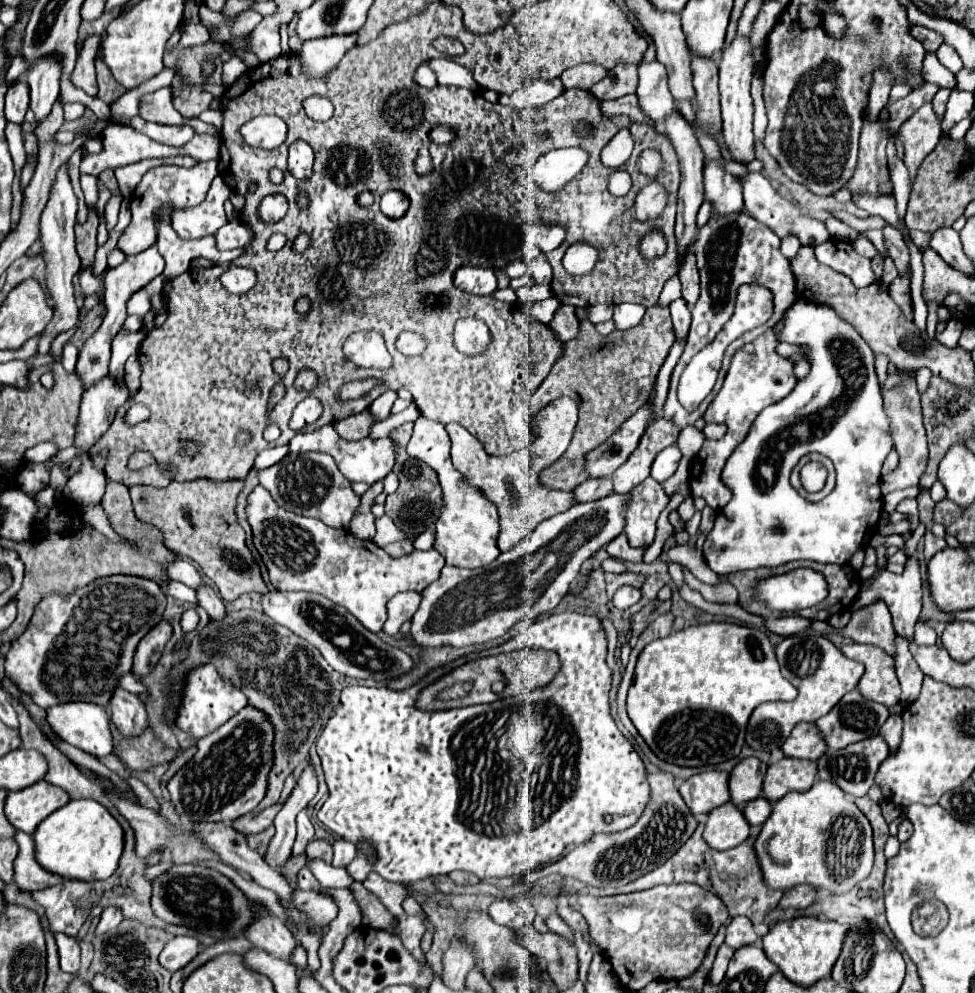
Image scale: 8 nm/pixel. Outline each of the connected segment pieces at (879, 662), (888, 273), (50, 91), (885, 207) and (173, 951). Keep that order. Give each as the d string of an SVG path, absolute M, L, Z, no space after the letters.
M848 643L840 649L848 659L864 663L866 671L858 683L858 691L868 701L878 701L892 707L900 701L900 683L894 669L894 659L874 645Z
M888 257L888 259L884 261L882 283L884 283L884 285L890 285L896 277L898 277L898 271L896 271L896 267L894 267L894 261Z
M44 57L32 63L26 75L30 87L30 109L34 111L34 123L38 125L52 111L54 101L60 91L60 61L54 57Z
M860 193L852 197L854 205L868 211L870 215L878 215L884 221L888 221L892 227L902 231L902 219L896 213L896 201L892 197L876 197L870 193Z
M174 937L166 943L166 947L160 953L160 965L166 967L168 971L178 971L184 965L188 965L200 951L200 943L196 937Z

